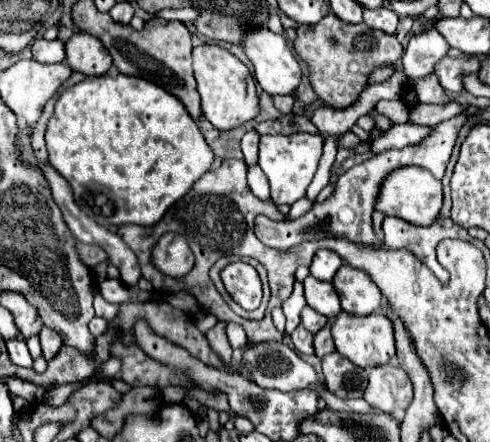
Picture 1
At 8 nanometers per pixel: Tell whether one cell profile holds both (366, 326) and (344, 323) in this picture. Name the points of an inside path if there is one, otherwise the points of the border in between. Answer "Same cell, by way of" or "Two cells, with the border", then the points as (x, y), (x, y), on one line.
Same cell, by way of (356, 322)

